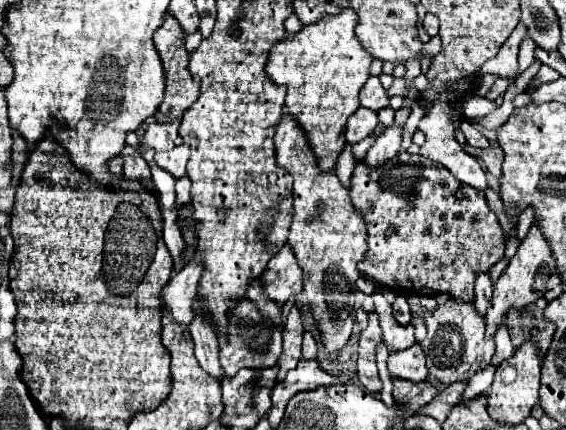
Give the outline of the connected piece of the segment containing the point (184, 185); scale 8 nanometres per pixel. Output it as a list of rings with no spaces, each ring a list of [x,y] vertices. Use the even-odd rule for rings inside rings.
[[[184,176],[176,182],[176,206],[180,208],[188,202],[190,202],[190,180],[188,180],[188,176]]]

